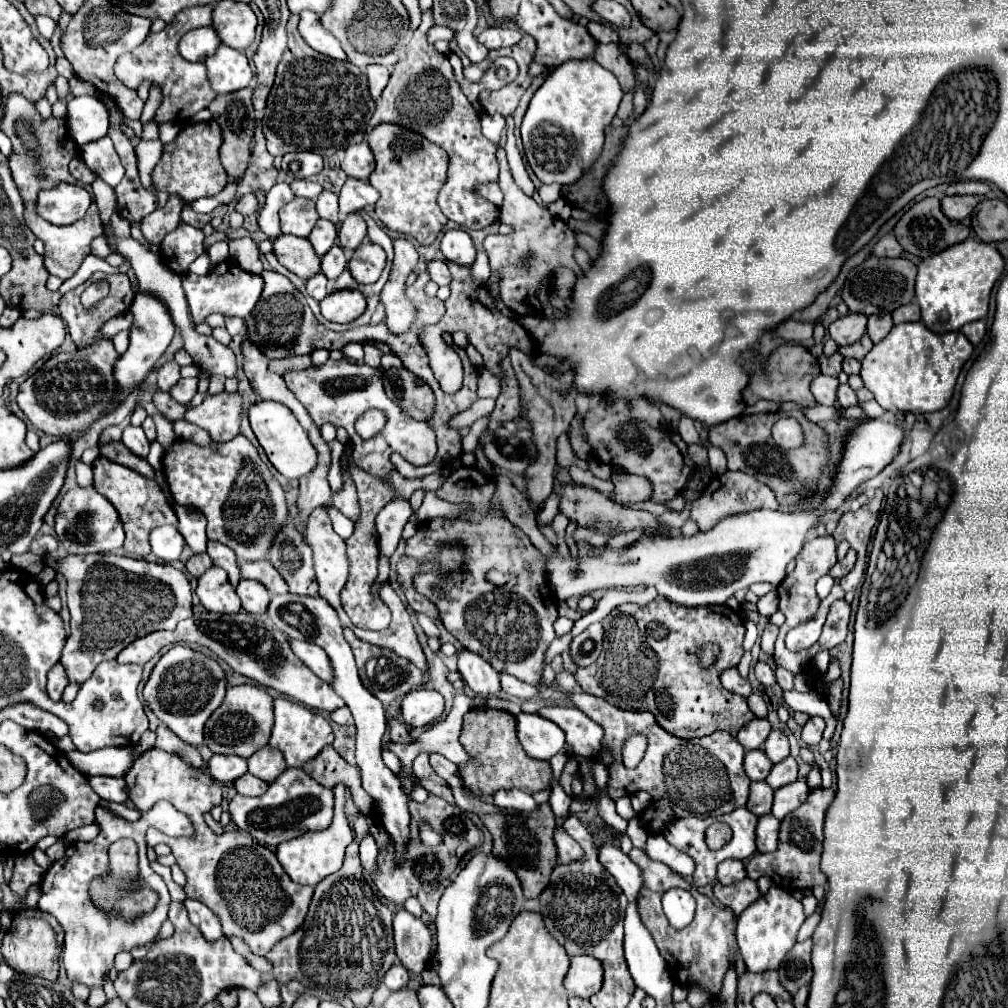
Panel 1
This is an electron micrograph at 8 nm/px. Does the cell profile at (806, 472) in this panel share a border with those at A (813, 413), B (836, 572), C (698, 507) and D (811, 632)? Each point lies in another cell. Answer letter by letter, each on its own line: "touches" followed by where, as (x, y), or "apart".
A: touches (807, 419)
B: apart
C: touches (758, 480)
D: apart

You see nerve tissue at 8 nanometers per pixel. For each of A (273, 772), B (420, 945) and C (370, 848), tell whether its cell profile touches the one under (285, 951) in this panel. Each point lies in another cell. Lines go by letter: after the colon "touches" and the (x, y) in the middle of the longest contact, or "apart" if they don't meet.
A: apart
B: touches (393, 937)
C: touches (359, 856)

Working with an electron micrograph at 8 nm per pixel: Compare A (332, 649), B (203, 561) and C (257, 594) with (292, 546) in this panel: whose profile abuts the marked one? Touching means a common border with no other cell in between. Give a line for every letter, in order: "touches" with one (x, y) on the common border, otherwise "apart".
A: touches (303, 595)
B: apart
C: apart

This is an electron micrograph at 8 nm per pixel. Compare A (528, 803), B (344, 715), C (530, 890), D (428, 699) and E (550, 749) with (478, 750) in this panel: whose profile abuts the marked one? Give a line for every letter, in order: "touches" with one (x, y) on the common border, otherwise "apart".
A: touches (511, 788)
B: apart
C: touches (460, 778)
D: apart
E: touches (522, 747)

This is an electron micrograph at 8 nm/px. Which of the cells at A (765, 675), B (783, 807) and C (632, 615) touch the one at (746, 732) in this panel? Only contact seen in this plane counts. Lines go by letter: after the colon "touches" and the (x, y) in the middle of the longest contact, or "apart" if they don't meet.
A: apart
B: apart
C: touches (742, 725)

